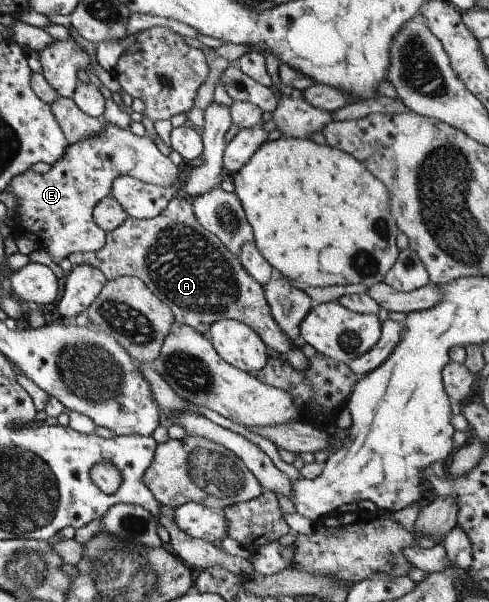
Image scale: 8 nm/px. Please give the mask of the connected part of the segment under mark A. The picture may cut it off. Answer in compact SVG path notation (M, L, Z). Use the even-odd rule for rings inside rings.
M180 195L177 197L173 197L167 203L167 206L157 215L150 219L136 219L133 217L127 217L123 224L120 224L117 228L110 230L106 233L105 244L99 250L95 252L74 252L68 254L66 259L72 264L72 266L85 263L90 264L92 267L97 268L98 271L101 271L101 274L106 278L107 281L112 281L117 277L122 276L136 276L139 280L143 281L143 284L163 303L169 310L171 311L172 318L176 322L176 324L184 324L194 328L195 331L201 333L202 335L207 336L209 325L212 322L215 322L219 319L233 319L246 324L253 332L257 333L257 336L269 347L271 350L275 350L275 352L279 352L281 358L284 354L289 350L295 348L295 342L291 343L290 340L281 332L281 329L274 323L272 316L270 315L270 308L266 303L264 297L264 290L262 286L256 281L253 280L252 276L249 276L241 263L237 260L237 257L230 253L225 245L214 235L211 234L208 230L205 230L204 226L201 226L194 217L192 211L191 201L184 195Z

